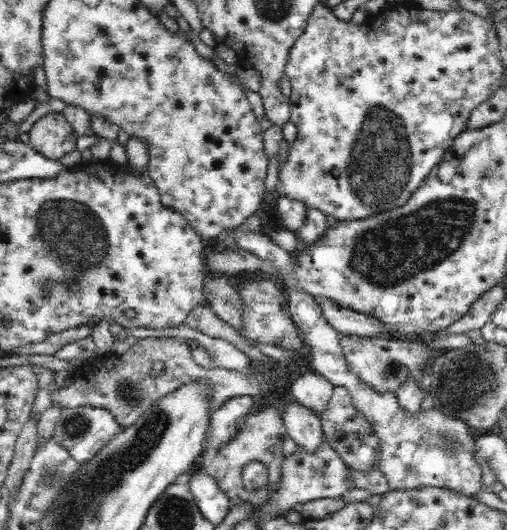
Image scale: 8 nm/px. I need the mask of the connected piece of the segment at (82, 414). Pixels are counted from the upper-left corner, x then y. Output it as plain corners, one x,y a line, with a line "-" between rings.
86,404
86,406
76,408
63,408
63,412
55,424
52,438
61,446
65,446
71,458
82,465
89,462
121,430
118,420
107,408

